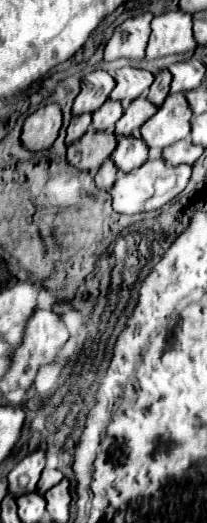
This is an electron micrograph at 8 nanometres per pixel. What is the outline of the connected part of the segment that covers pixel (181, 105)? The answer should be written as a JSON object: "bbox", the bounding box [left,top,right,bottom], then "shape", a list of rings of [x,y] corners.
{"bbox":[141,94,191,148],"shape":[[[169,94],[165,104],[141,126],[149,148],[167,148],[191,132],[191,108],[183,94]]]}

